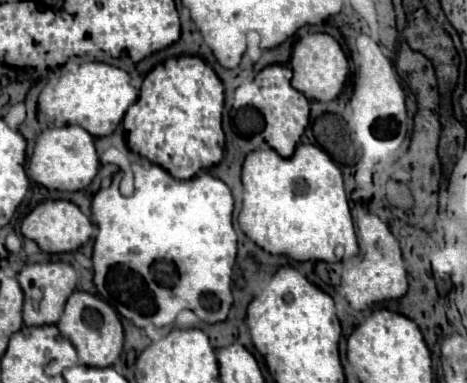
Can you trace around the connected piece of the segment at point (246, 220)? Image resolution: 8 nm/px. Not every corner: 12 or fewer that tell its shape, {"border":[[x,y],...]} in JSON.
{"border":[[250,152],[242,232],[270,254],[358,254],[340,166]]}

